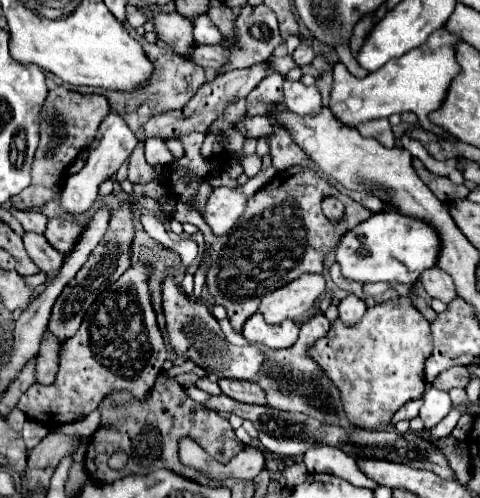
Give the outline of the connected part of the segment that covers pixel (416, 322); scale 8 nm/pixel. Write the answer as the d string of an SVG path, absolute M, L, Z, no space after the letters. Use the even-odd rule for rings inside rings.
M408 296L388 300L388 302L368 308L364 318L354 326L346 326L344 322L336 320L330 326L330 332L310 348L310 356L326 370L326 374L340 388L340 396L342 396L342 404L344 404L344 412L346 412L348 420L360 428L366 428L366 430L388 428L394 412L402 404L422 396L422 392L424 392L424 362L430 354L432 354L430 322L412 306Z

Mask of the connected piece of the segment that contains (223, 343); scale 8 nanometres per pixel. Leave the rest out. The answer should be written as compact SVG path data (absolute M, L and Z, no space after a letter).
M164 278L164 282L162 282L162 308L164 308L168 338L170 338L170 344L172 344L174 352L178 356L182 356L186 360L192 360L196 366L204 368L212 378L238 378L238 380L254 380L256 378L256 372L262 364L260 350L256 350L252 346L234 346L234 344L230 344L224 338L224 332L220 328L218 320L214 318L214 314L210 312L210 308L204 302L196 302L192 296L188 296L174 278Z

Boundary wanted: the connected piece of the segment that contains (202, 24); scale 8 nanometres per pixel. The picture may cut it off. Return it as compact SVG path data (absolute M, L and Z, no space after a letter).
M204 14L204 16L196 16L196 20L192 20L192 26L194 26L194 36L196 36L196 42L202 42L202 44L220 44L224 40L224 36L220 36L220 30L212 24L212 20Z

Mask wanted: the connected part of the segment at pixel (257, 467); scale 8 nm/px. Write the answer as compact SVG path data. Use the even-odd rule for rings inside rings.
M244 446L244 450L238 456L234 456L232 462L228 462L230 476L242 480L254 480L264 468L266 468L264 452L254 446Z

